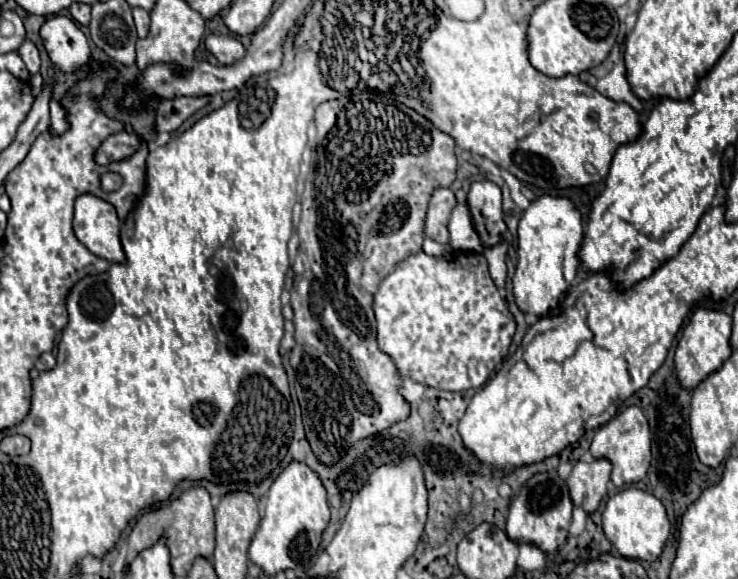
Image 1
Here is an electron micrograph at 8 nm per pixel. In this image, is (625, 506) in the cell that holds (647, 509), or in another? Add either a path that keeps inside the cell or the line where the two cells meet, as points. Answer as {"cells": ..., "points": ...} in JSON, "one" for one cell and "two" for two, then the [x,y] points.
{"cells":"one","points":[[636,511]]}

